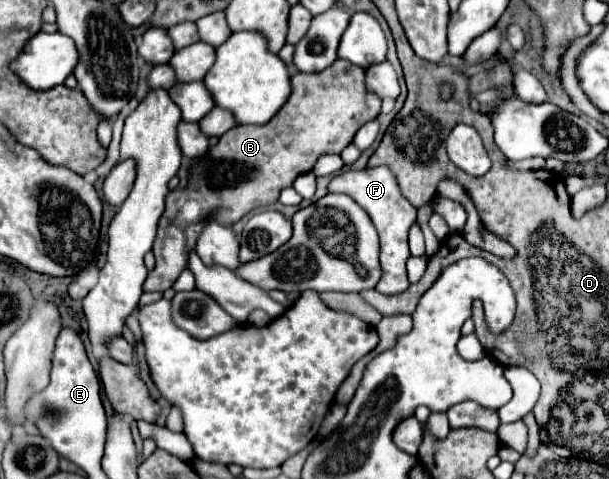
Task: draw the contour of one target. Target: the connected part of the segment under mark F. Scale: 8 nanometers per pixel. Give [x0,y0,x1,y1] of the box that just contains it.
[330,167,416,295]

